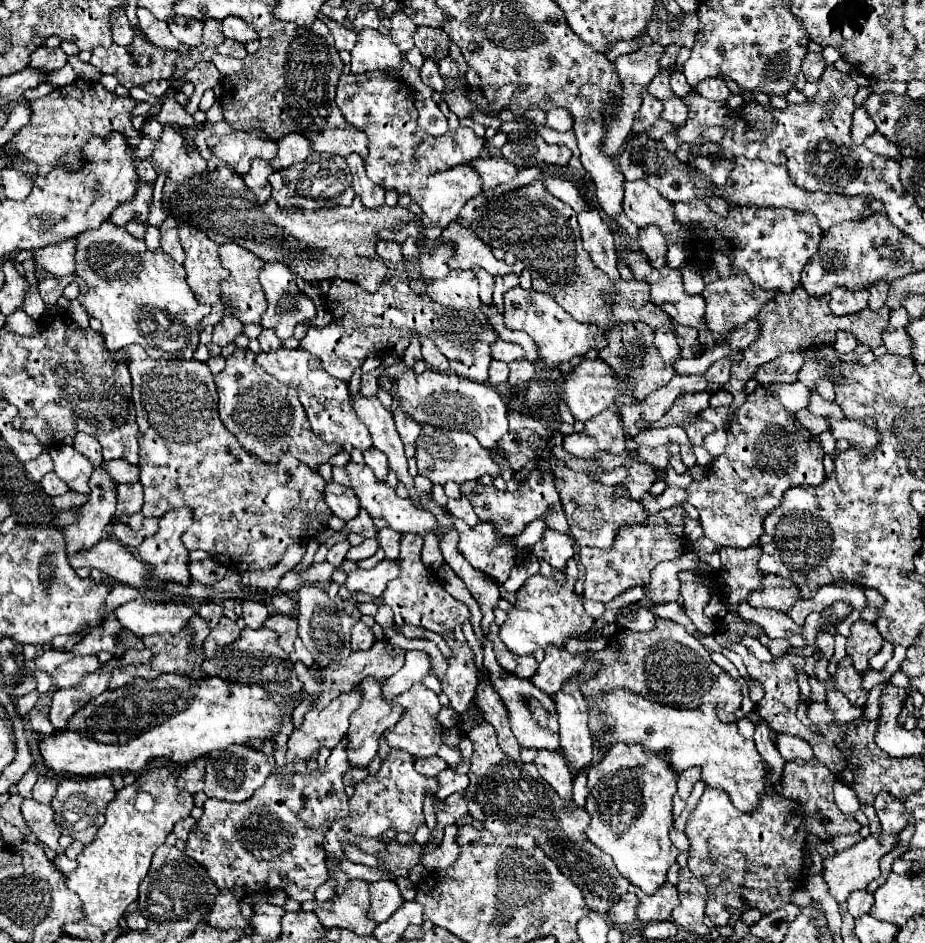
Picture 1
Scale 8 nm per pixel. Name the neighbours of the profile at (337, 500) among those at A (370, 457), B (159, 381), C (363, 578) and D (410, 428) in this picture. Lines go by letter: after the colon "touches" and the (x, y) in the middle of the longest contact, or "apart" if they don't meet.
A: apart
B: touches (324, 502)
C: apart
D: apart

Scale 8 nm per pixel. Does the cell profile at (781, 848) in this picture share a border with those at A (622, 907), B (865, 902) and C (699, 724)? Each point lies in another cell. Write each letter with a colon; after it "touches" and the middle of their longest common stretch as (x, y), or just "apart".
A: apart
B: apart
C: touches (734, 804)

